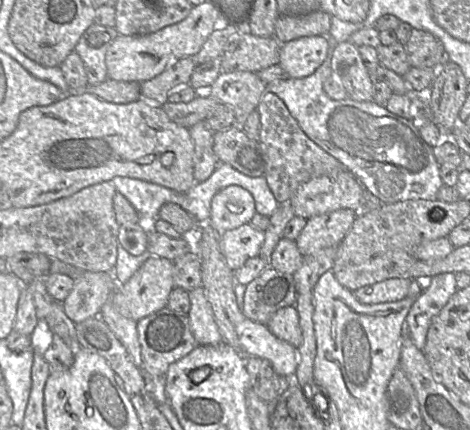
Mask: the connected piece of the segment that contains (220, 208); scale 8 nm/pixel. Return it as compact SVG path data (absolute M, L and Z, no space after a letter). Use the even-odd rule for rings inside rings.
M230 185L214 195L208 226L218 233L249 224L256 213L252 194L238 185Z

